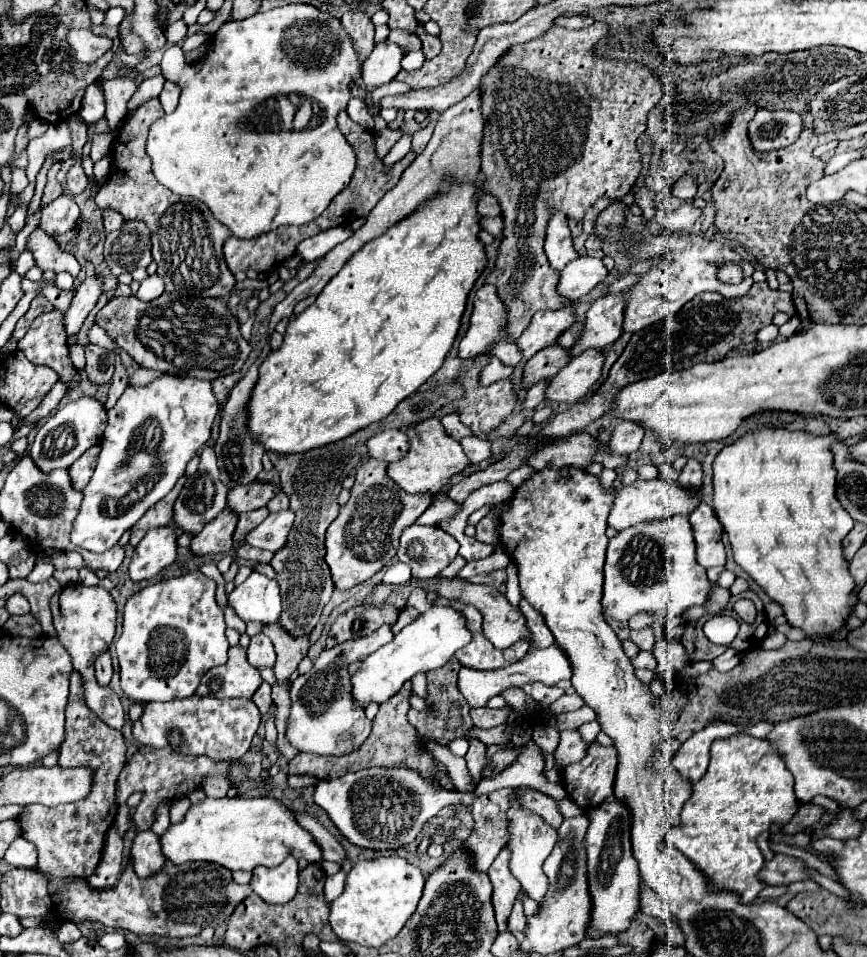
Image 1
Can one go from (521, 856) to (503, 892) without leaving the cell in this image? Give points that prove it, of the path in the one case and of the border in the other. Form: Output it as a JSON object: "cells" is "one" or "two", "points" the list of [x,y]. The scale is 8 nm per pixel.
{"cells":"two","points":[[507,845],[510,847],[511,850],[511,858],[509,863],[510,870],[511,873],[516,877],[516,880],[520,882],[521,890]]}

